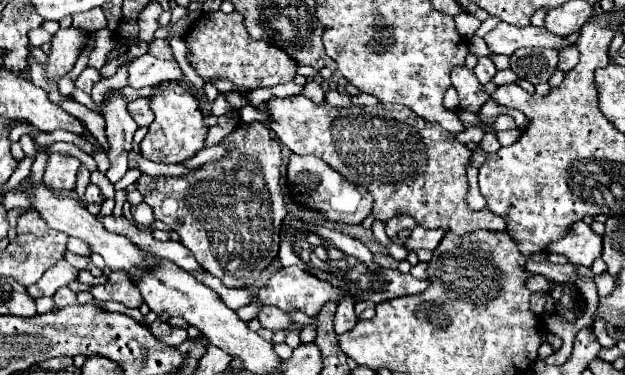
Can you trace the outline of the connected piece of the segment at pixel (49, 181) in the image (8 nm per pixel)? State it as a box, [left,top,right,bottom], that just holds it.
[44,153,80,191]

